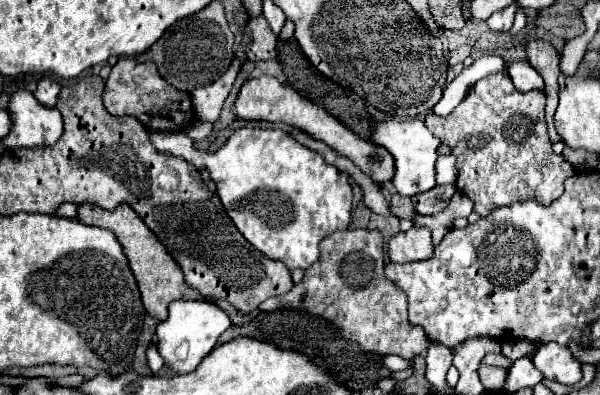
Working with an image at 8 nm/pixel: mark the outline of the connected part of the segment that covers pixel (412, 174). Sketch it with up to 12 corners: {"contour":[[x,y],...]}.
{"contour":[[418,118],[376,120],[400,196],[436,186],[442,144]]}

